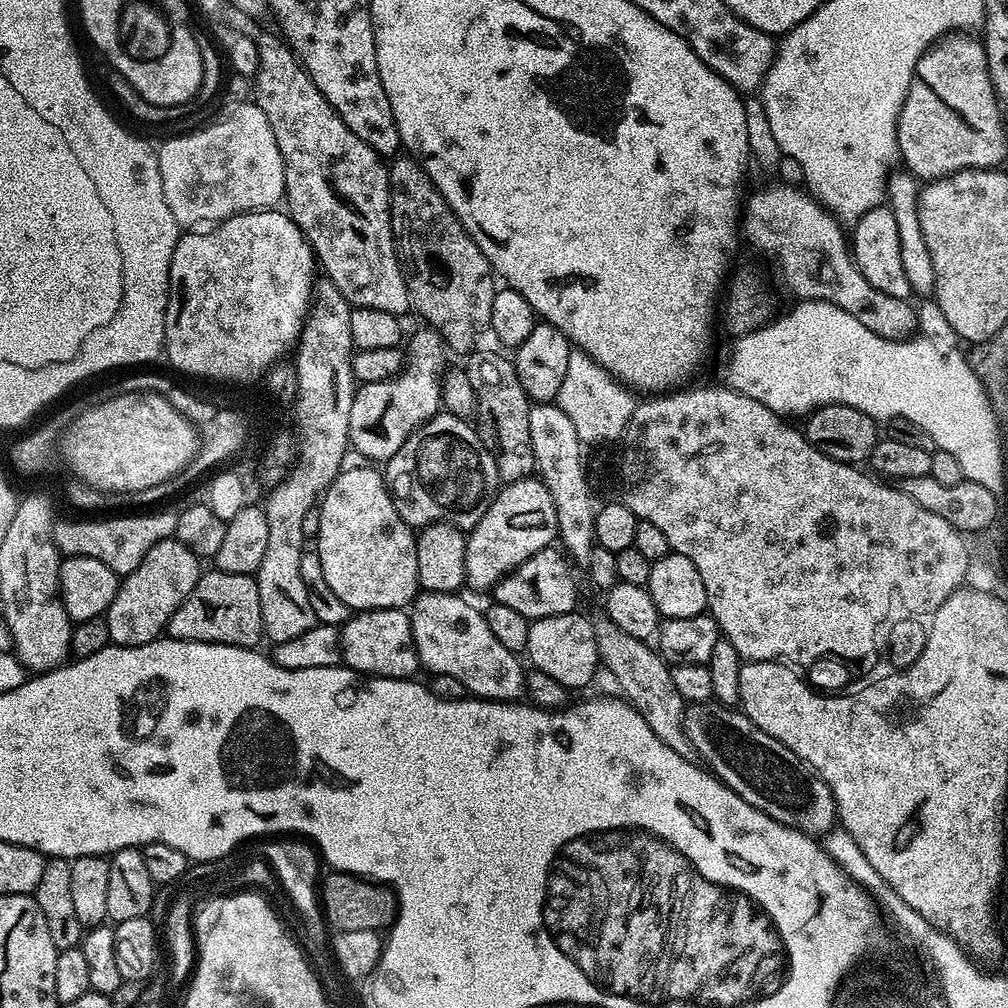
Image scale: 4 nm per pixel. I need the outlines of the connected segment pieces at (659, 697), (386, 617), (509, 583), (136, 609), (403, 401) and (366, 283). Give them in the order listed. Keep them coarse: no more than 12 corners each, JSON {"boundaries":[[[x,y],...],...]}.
{"boundaries":[[[595,625],[600,664],[674,754],[691,757],[686,702],[655,647]],[[403,608],[357,611],[340,655],[369,678],[422,668]],[[549,546],[494,585],[528,621],[573,611],[574,568]],[[160,540],[119,581],[112,644],[165,635],[202,575],[201,557]],[[423,326],[396,376],[360,384],[351,447],[386,462],[442,408],[446,343]],[[259,23],[286,208],[353,308],[409,311],[389,165]]]}

